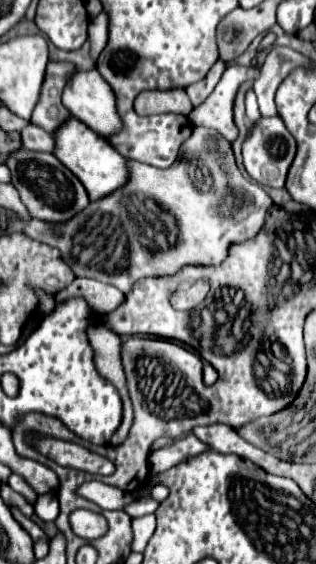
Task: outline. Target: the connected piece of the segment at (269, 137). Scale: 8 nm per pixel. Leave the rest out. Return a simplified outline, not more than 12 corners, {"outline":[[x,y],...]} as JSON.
{"outline":[[262,117],[244,141],[244,167],[284,187],[296,141],[280,117]]}

